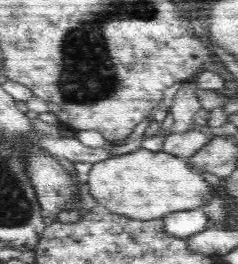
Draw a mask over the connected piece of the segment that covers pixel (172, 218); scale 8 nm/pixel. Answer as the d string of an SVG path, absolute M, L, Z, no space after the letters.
M202 208L172 212L163 217L165 231L170 236L191 237L193 234L206 230L210 225L210 218Z

